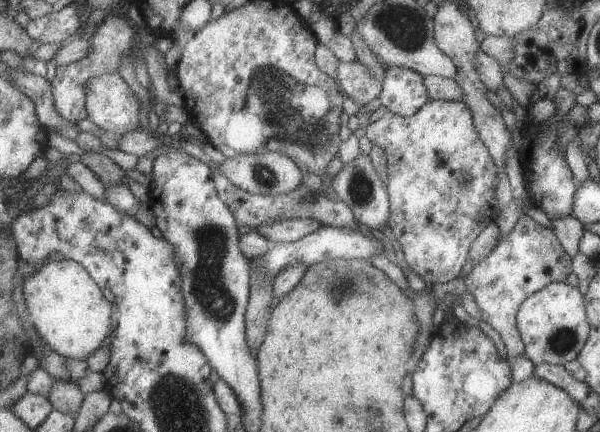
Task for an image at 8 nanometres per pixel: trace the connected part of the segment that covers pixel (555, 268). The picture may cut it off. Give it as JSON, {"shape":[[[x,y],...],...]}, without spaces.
{"shape":[[[523,213],[515,228],[508,234],[501,235],[489,256],[475,264],[472,272],[464,278],[468,292],[479,308],[480,321],[497,331],[511,360],[525,355],[516,324],[516,315],[521,304],[547,284],[566,283],[567,276],[572,273],[571,261],[572,258],[562,248],[554,231],[537,224]]]}

